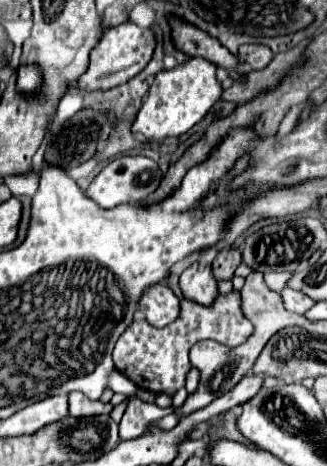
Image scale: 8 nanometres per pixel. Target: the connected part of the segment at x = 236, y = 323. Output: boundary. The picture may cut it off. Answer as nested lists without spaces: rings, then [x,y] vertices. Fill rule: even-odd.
[[[235,288],[229,294],[219,294],[209,306],[183,298],[179,318],[165,328],[149,328],[147,320],[135,318],[117,340],[113,362],[115,368],[139,388],[151,392],[167,392],[173,396],[175,390],[185,386],[185,374],[191,368],[189,350],[193,344],[209,338],[231,348],[243,344],[249,338],[251,330],[253,326],[249,326],[249,320],[241,310],[241,292]]]

